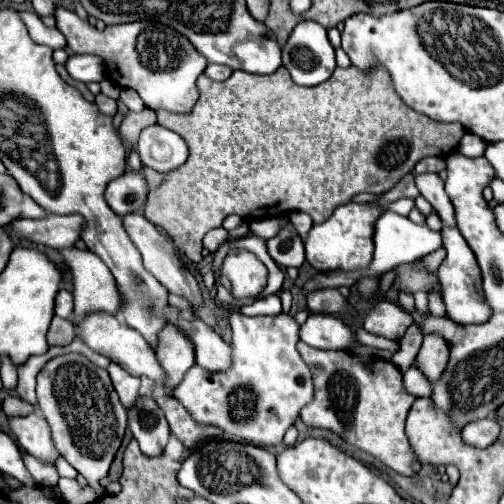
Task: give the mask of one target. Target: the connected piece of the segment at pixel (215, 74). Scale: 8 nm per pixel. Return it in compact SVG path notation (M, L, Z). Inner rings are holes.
M208 64L208 68L204 70L212 80L226 80L230 78L230 74L234 72L230 66L224 66L224 64Z

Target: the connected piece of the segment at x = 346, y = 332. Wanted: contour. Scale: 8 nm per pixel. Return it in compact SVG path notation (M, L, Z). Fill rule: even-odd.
M310 314L300 328L300 338L320 350L346 350L350 344L360 344L352 328L330 314Z

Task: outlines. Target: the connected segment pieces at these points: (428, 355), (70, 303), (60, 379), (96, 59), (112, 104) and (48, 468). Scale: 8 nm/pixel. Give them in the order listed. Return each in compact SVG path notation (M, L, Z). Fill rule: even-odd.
M436 334L424 336L422 348L416 356L416 366L428 376L430 382L436 382L438 376L442 376L448 360L450 360L450 348L446 340Z
M60 290L56 296L56 316L70 318L74 310L74 296L68 290Z
M64 354L58 356L40 370L38 374L38 406L50 424L52 440L58 452L90 482L100 482L108 476L110 464L122 444L124 430L126 430L126 408L120 404L118 394L110 382L110 376L106 370L94 366L86 356L82 354Z
M82 54L82 56L70 56L66 62L68 74L74 80L80 82L100 82L106 76L106 64L100 56L94 54Z
M104 94L96 96L96 106L100 108L102 114L110 114L110 116L116 114L116 100L112 100L112 98L104 96Z
M22 452L22 456L24 456L26 468L30 470L30 474L38 486L56 486L60 476L58 476L54 464L42 464L40 460L34 460L34 456L30 456L28 452Z

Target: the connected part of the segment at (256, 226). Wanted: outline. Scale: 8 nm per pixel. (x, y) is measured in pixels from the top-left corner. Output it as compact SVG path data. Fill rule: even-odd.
M264 218L250 223L250 231L254 235L268 240L276 236L282 226L283 224L278 218Z

